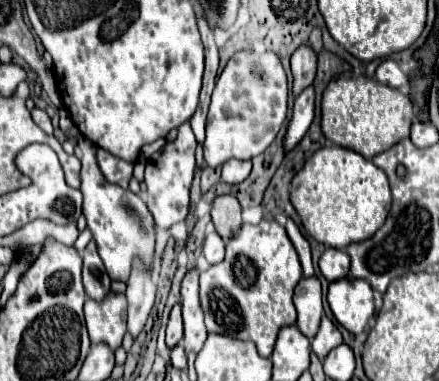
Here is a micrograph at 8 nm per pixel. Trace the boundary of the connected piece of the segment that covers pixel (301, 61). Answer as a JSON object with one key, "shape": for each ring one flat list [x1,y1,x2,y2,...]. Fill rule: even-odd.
{"shape":[[303,44,291,56,291,72,293,72,293,94,299,96,303,88,311,86,317,72,317,52]]}

